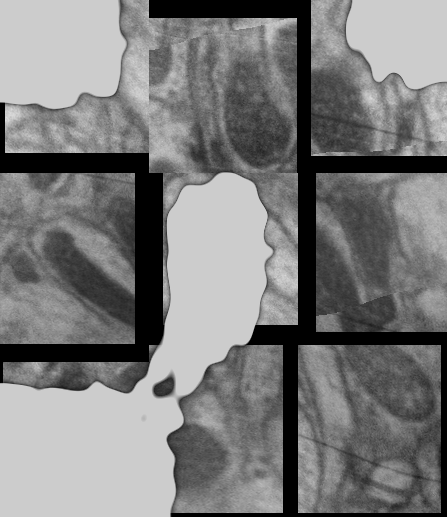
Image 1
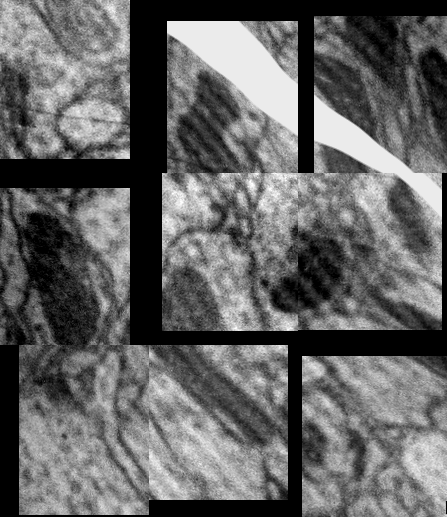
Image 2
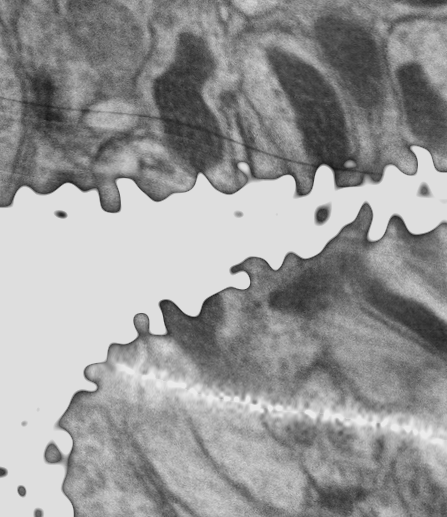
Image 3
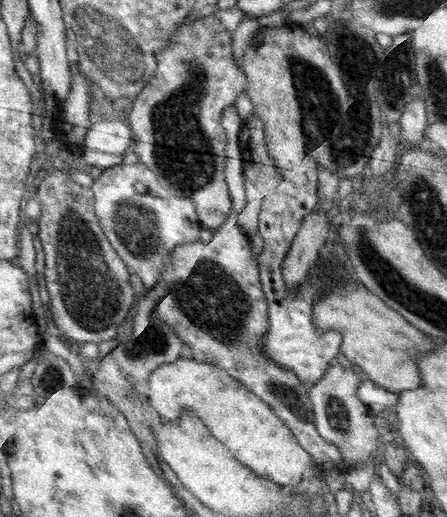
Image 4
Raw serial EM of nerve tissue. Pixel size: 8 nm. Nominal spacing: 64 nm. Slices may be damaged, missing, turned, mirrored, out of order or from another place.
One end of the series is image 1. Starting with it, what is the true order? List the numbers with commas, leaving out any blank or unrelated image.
1, 4, 3, 2

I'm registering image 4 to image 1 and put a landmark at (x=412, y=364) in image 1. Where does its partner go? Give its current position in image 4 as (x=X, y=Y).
(x=126, y=33)

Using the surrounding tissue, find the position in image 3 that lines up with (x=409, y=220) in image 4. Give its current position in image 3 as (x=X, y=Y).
(x=392, y=230)

